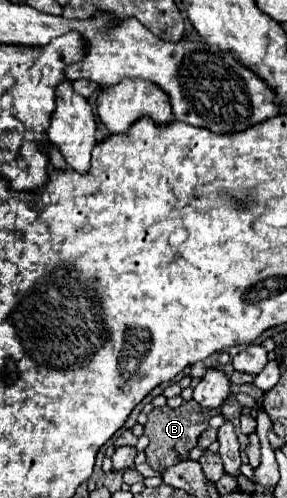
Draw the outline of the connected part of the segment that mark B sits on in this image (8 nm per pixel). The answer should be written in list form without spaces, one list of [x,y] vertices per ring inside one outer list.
[[[195,400],[183,402],[179,408],[169,408],[169,406],[161,406],[161,408],[153,408],[147,416],[145,422],[145,436],[149,438],[149,446],[145,448],[147,454],[147,464],[153,470],[163,472],[169,466],[179,464],[181,460],[189,458],[189,450],[197,446],[197,436],[207,430],[207,420],[215,414],[219,414],[221,408],[215,410],[207,410],[201,404],[197,404]]]

